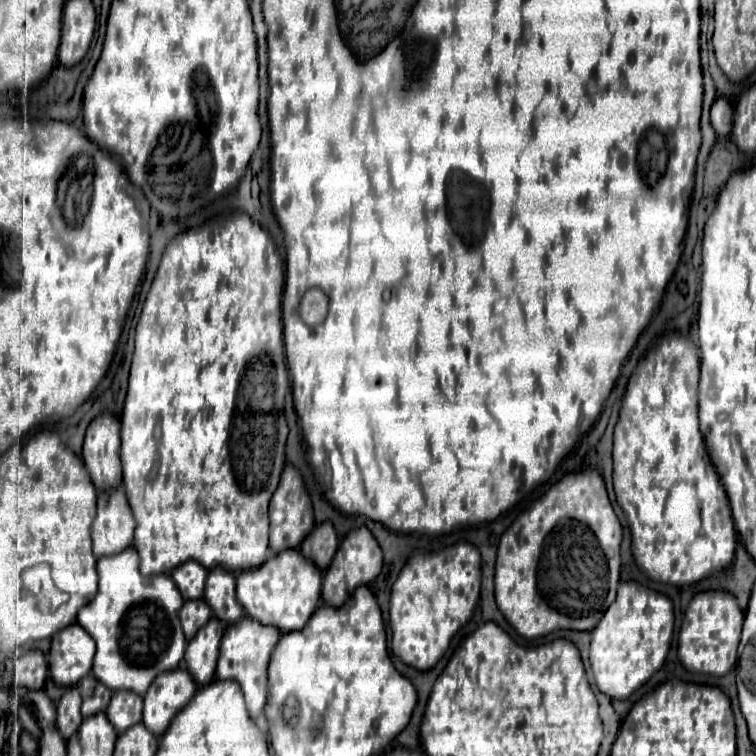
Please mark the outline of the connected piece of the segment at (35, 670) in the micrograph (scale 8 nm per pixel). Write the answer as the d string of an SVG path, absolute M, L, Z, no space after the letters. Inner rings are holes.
M33 648L15 660L15 674L13 674L15 686L39 690L43 688L45 678L47 678L47 660L41 650Z

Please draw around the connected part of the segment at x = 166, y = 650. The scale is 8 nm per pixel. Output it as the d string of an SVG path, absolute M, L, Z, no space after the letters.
M125 548L117 556L101 556L97 572L97 596L77 614L77 622L97 642L93 676L107 688L131 690L143 696L157 674L177 668L183 660L187 640L179 620L181 592L177 592L171 576L145 580L135 562L135 548Z

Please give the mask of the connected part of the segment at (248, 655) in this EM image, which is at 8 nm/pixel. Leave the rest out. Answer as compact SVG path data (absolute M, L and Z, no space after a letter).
M243 616L237 624L231 624L225 630L225 640L221 640L221 654L219 654L215 678L235 680L241 684L241 690L245 694L247 712L253 720L257 720L265 710L267 666L269 666L269 656L271 656L275 644L279 642L279 638L281 638L281 632L277 632L277 628L257 624L257 620L245 620L245 616Z

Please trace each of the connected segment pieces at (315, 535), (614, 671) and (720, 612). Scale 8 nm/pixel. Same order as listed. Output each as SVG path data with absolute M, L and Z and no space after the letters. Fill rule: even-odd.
M321 522L321 524L315 524L313 532L309 532L309 536L305 538L305 544L301 544L301 552L303 556L315 560L315 564L321 570L325 570L333 560L337 546L339 546L339 538L333 524Z
M635 580L621 582L617 590L617 600L605 610L605 616L599 620L597 628L591 632L589 660L591 660L591 670L595 676L597 688L607 696L611 696L613 700L623 700L631 692L635 692L639 686L643 686L663 666L667 658L671 636L673 636L673 624L675 624L673 604L669 596L661 592L653 592Z
M705 590L691 598L681 632L679 632L679 660L687 670L723 676L737 662L737 646L741 640L743 610L737 598L727 590Z

